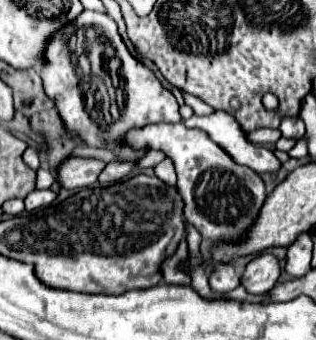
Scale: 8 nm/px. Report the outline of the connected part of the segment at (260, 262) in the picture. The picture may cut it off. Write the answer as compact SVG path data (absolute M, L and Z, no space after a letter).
M260 253L246 265L242 273L242 285L246 287L248 293L260 295L276 285L278 275L280 275L278 259L270 253Z

